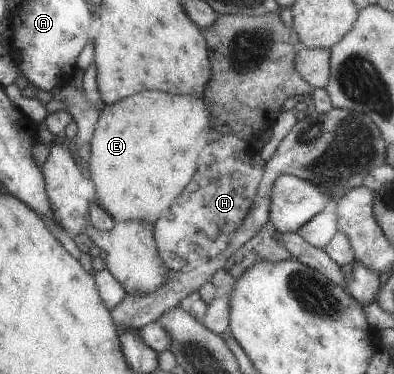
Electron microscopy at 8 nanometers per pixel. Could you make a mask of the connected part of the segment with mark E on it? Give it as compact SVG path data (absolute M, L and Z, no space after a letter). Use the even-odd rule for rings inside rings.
M141 91L116 103L102 105L89 143L87 193L95 197L97 205L116 223L119 221L145 221L153 224L159 215L168 210L176 196L187 186L198 165L197 159L208 141L209 123L213 120L201 96L181 93L163 94Z

